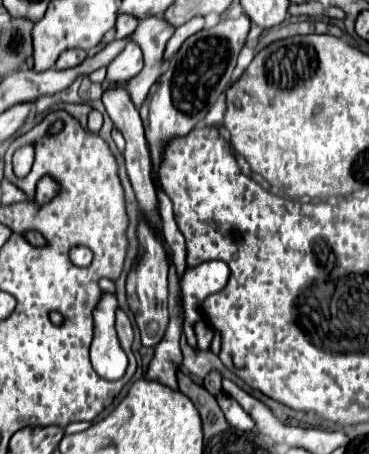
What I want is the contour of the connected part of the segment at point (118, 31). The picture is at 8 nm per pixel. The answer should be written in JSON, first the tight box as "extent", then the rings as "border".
{"extent":[104,16,140,42],"border":[[[118,16],[118,22],[114,26],[114,30],[110,30],[106,36],[104,36],[104,42],[112,42],[112,40],[118,40],[118,38],[124,38],[128,34],[132,34],[136,30],[140,20],[136,20],[136,16]]]}

